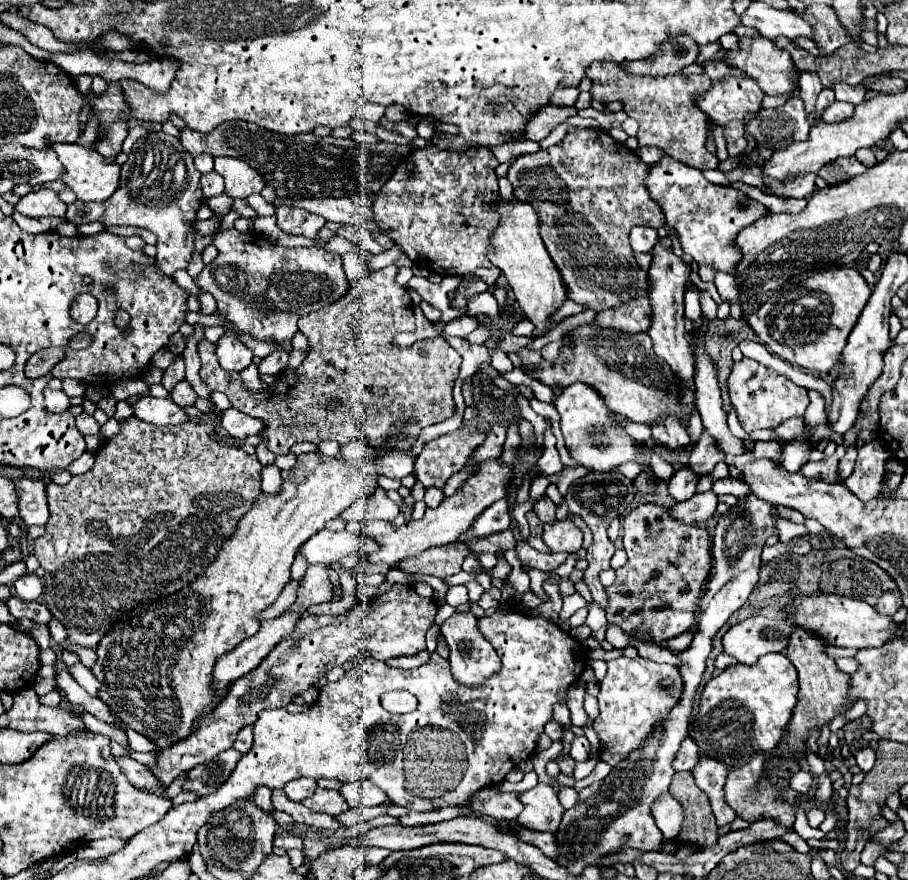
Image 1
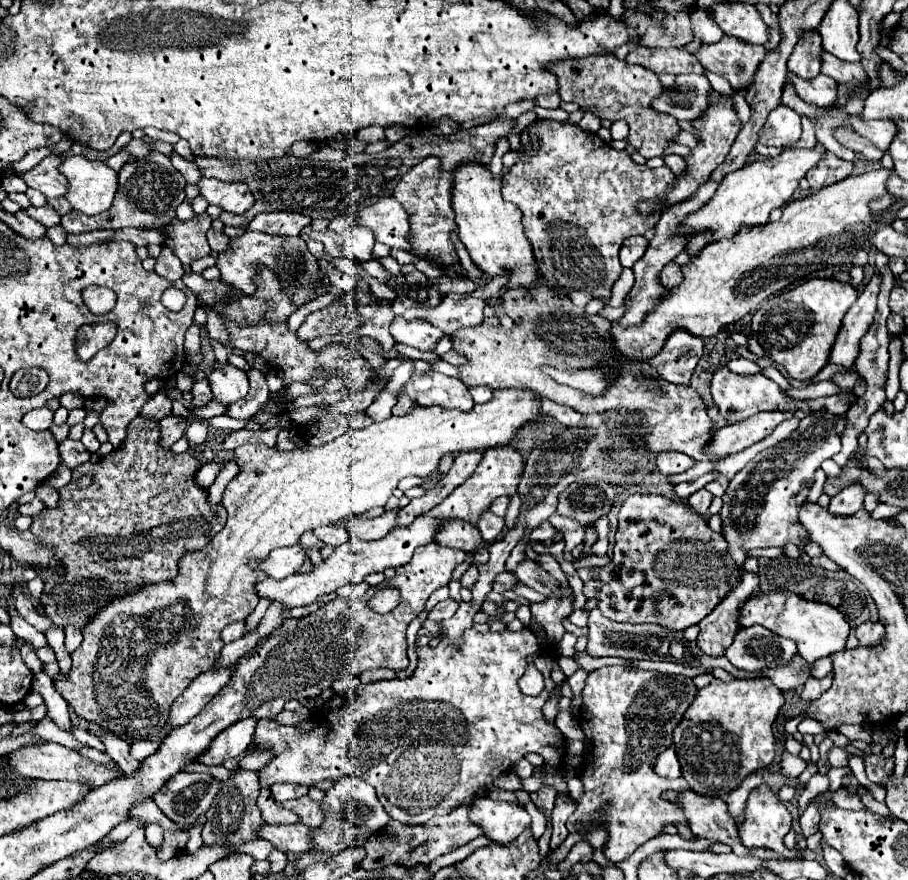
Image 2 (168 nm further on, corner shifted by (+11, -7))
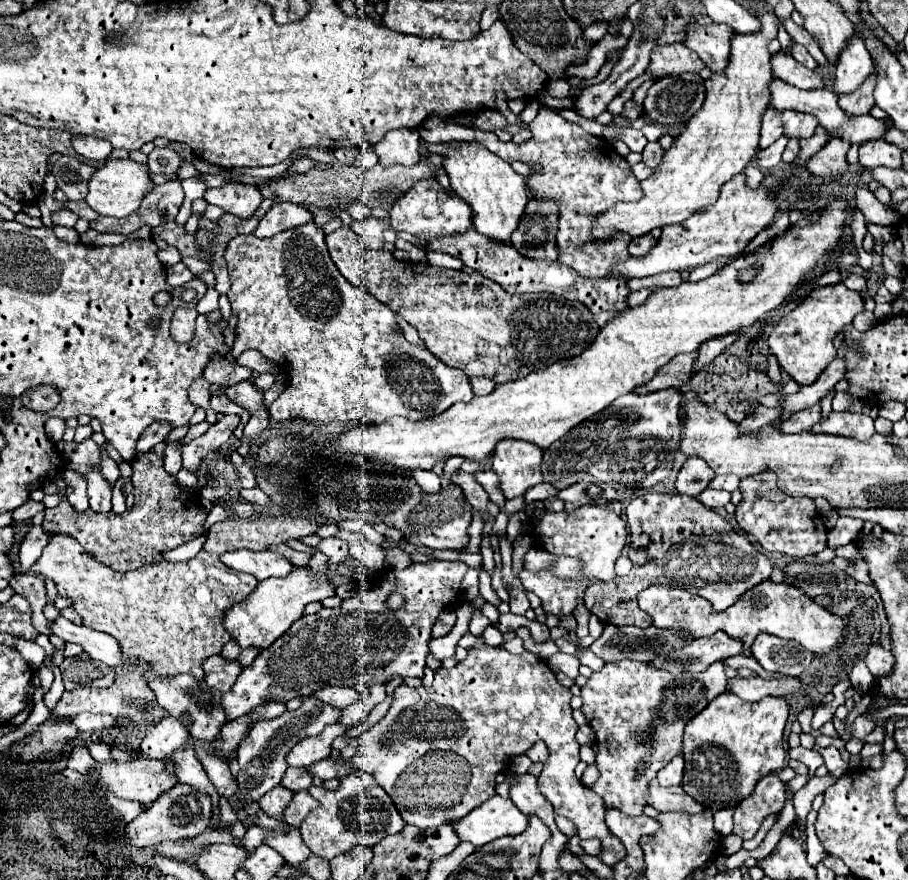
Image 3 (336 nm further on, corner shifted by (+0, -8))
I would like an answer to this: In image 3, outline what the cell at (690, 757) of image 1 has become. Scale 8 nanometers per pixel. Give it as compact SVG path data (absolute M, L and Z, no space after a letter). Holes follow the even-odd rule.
M675 756L675 760L671 760L663 770L659 770L659 784L661 786L679 786L683 778L683 756Z

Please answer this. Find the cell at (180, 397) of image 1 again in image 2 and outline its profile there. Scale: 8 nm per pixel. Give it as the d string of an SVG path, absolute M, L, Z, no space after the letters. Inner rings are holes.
M174 413L168 415L168 417L164 417L160 421L160 431L162 431L162 441L160 443L164 447L172 447L174 441L178 441L180 437L184 437L186 427L188 427L188 421L182 419L182 417L176 417Z

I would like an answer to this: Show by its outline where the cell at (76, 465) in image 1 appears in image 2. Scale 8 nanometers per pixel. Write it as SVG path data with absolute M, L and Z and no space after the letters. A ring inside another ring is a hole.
M36 497L36 499L32 499L30 503L18 505L18 511L20 511L20 515L30 515L30 517L34 517L34 515L38 515L44 507L46 507L46 505Z

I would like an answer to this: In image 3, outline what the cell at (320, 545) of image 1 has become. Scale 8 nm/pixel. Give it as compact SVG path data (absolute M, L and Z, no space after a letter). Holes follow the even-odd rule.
M243 548L243 550L223 554L221 560L227 568L247 572L247 574L255 576L257 580L285 578L293 570L293 564L289 560L285 560L281 554L271 552L271 550L255 552L255 550Z

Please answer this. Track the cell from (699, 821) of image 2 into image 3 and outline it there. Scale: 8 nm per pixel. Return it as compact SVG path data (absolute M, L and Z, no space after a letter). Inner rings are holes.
M651 780L651 788L647 790L647 804L653 806L655 810L659 810L659 812L671 812L671 810L703 812L705 810L691 796L687 796L681 786L663 788L663 786L657 784L657 780Z

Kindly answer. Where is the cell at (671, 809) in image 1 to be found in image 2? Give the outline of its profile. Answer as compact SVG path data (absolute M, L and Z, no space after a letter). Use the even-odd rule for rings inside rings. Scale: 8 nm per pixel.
M622 665L600 667L588 673L586 687L582 689L582 707L580 707L580 727L586 733L586 753L588 753L586 765L580 775L580 781L584 783L584 795L578 801L574 815L568 819L568 829L570 833L580 831L580 827L584 827L588 819L604 821L610 833L604 851L608 861L620 863L628 859L638 845L660 835L666 825L688 825L684 811L660 797L664 789L688 787L688 783L684 783L684 779L670 781L658 777L652 771L652 763L656 763L656 757L672 745L672 731L682 721L682 715L694 701L694 695L696 695L696 685L692 683L692 679L684 675L642 671L642 669L632 669Z

